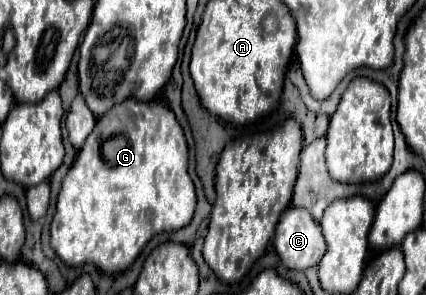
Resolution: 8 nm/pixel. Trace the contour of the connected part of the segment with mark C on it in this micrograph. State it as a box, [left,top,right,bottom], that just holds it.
[272,208,326,270]

